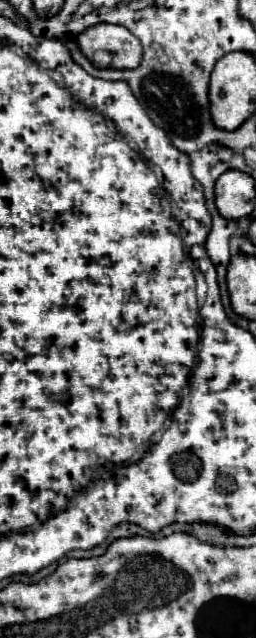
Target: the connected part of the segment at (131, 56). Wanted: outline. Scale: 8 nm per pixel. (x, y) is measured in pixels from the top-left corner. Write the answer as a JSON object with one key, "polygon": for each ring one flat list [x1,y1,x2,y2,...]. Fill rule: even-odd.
{"polygon":[[98,23,78,35,78,45,88,59,92,59,100,49,108,51,114,69,134,69,142,61,140,39,122,25]]}

